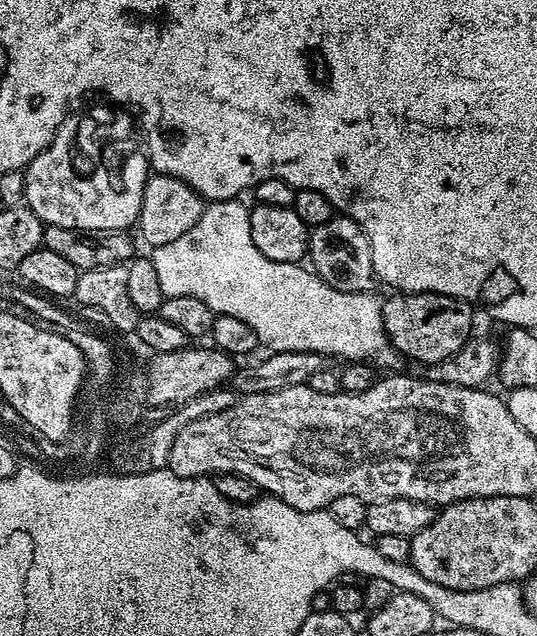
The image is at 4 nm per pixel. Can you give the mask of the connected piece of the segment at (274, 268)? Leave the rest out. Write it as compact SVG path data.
M240 200L209 201L198 224L194 224L190 232L178 236L178 240L173 240L171 244L162 244L151 251L154 272L158 276L158 284L162 284L164 297L194 296L194 300L202 300L202 304L206 304L213 315L238 316L238 320L243 320L250 324L250 328L254 328L260 346L269 346L267 349L272 352L318 352L325 356L333 354L348 362L367 362L369 366L384 372L395 371L399 367L396 365L402 362L402 355L392 347L392 342L384 331L381 299L376 299L372 292L338 292L323 282L307 265L275 262L262 256L262 252L254 248L254 240L250 236L248 212L249 207L243 206Z

